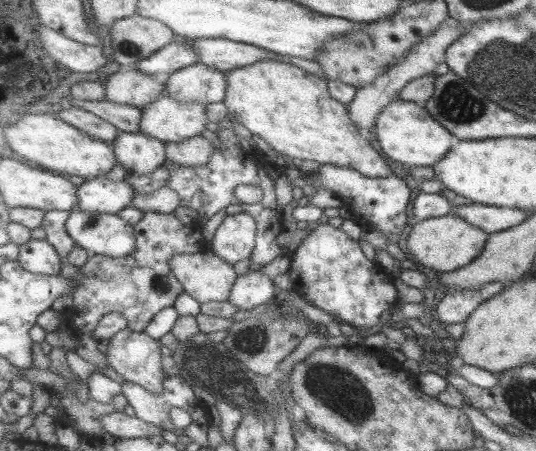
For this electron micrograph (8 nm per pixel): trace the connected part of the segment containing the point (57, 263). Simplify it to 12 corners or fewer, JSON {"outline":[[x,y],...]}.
{"outline":[[46,239],[19,247],[17,259],[27,271],[57,275],[63,266]]}

